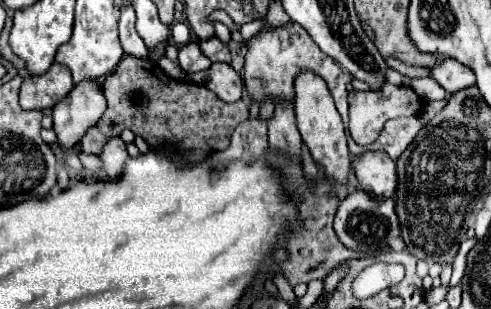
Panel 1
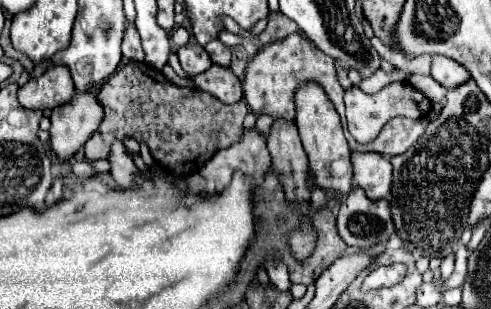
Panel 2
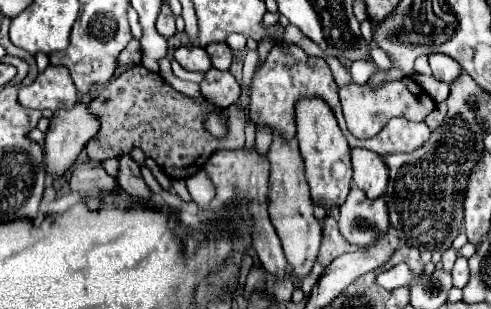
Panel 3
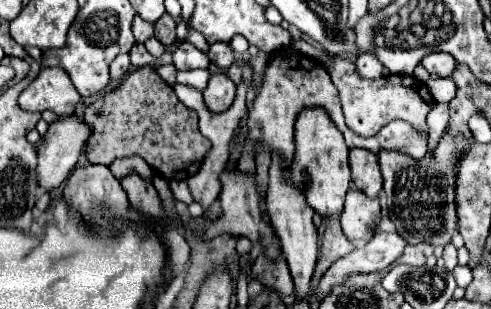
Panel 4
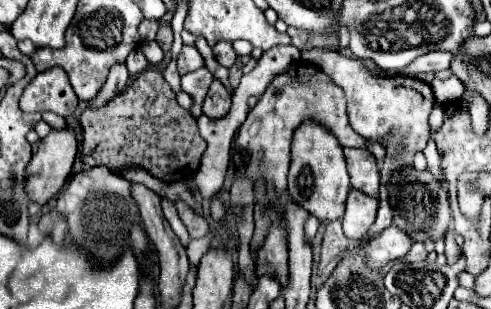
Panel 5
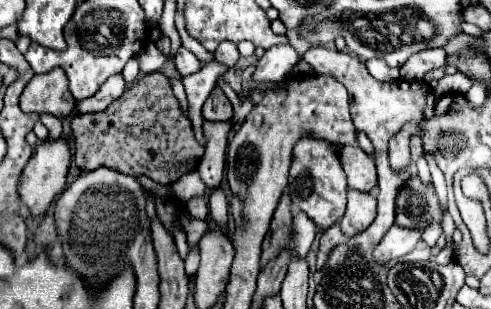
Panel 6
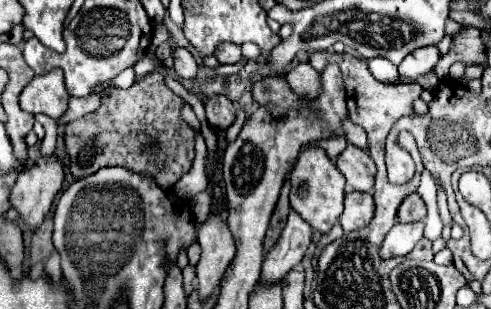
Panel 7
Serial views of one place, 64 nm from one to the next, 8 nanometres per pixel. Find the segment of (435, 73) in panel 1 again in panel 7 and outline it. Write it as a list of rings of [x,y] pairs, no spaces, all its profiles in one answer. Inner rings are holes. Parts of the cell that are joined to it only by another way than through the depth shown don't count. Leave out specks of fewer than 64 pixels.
[[[436,46],[416,48],[398,64],[398,72],[400,72],[400,76],[416,78],[420,74],[430,72],[438,64],[438,60],[440,60],[440,54],[438,54]]]

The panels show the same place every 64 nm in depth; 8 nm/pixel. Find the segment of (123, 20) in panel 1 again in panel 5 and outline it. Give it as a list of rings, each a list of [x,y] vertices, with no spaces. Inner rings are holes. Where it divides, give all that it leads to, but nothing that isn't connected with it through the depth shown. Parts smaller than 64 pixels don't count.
[[[124,64],[112,68],[112,72],[108,74],[104,86],[100,88],[100,92],[88,100],[88,108],[102,108],[104,104],[108,104],[112,100],[112,96],[120,94],[124,90],[124,86],[128,84],[128,70]]]

